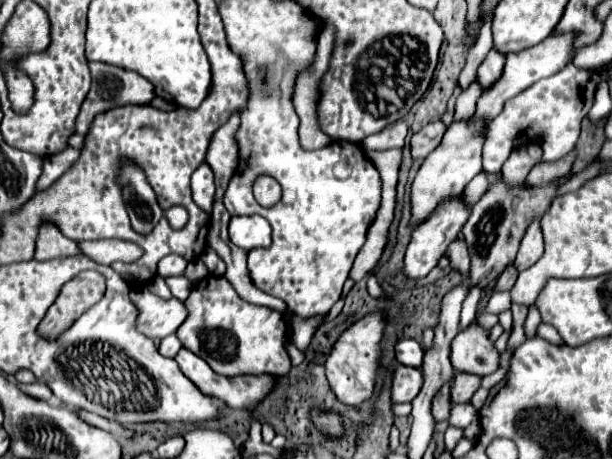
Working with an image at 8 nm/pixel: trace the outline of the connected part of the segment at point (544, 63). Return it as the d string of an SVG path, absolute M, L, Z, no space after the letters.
M552 33L540 45L534 45L530 49L522 49L518 53L508 53L506 55L506 67L504 67L502 77L488 91L482 93L482 97L478 99L478 105L476 105L476 115L478 117L484 117L486 123L492 121L502 111L502 107L504 107L504 103L508 99L512 99L520 91L528 89L530 85L534 85L542 77L552 77L560 69L564 69L568 65L568 61L572 61L574 41L576 41L576 33Z

